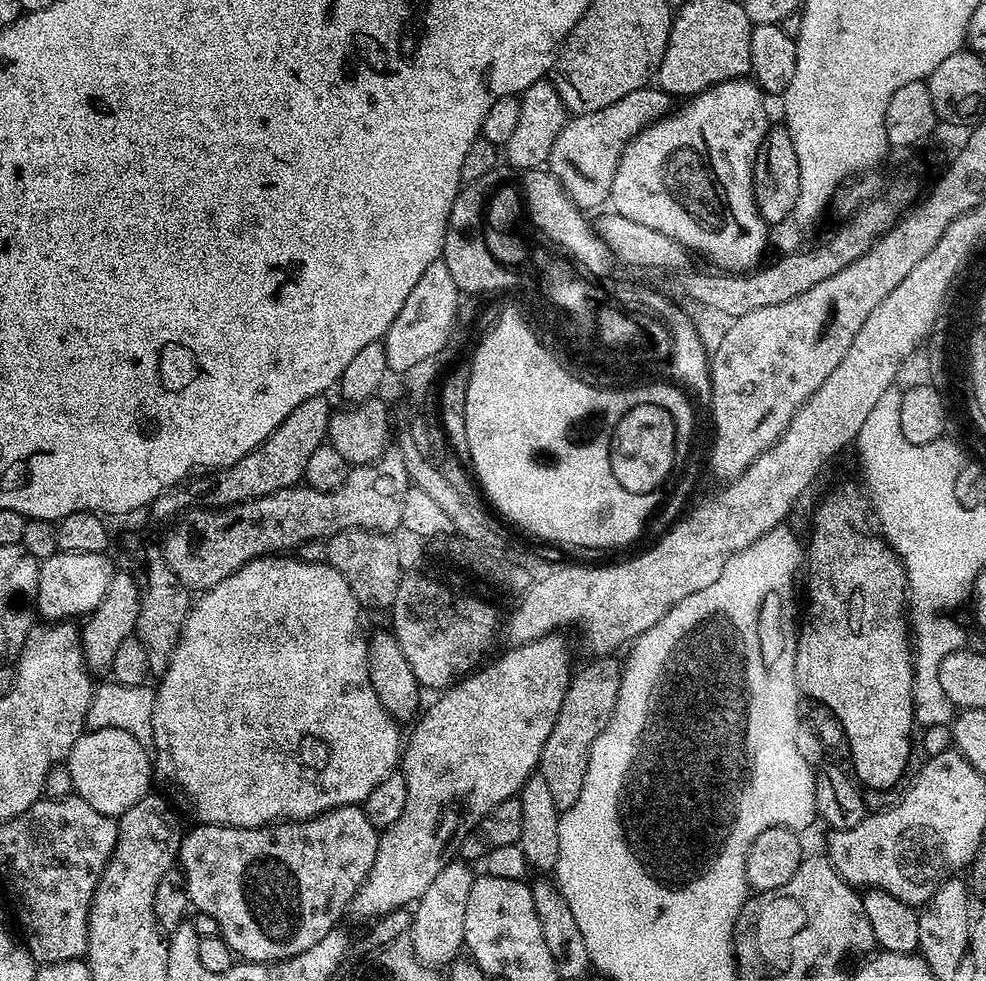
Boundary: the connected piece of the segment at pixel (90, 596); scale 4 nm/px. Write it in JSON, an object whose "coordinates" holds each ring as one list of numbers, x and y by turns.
{"coordinates":[[58,551,50,558,40,561,35,611,40,611,44,615,41,617,48,622,68,622,76,618,72,616,87,617,98,606,98,602,102,602,106,589,110,586,114,565,108,558,102,552,78,554]]}

